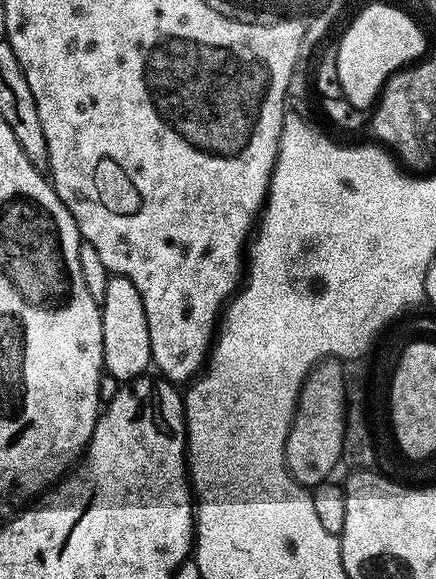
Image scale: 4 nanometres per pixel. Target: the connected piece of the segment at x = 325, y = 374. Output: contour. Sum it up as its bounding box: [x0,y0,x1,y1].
[285,362,346,486]

